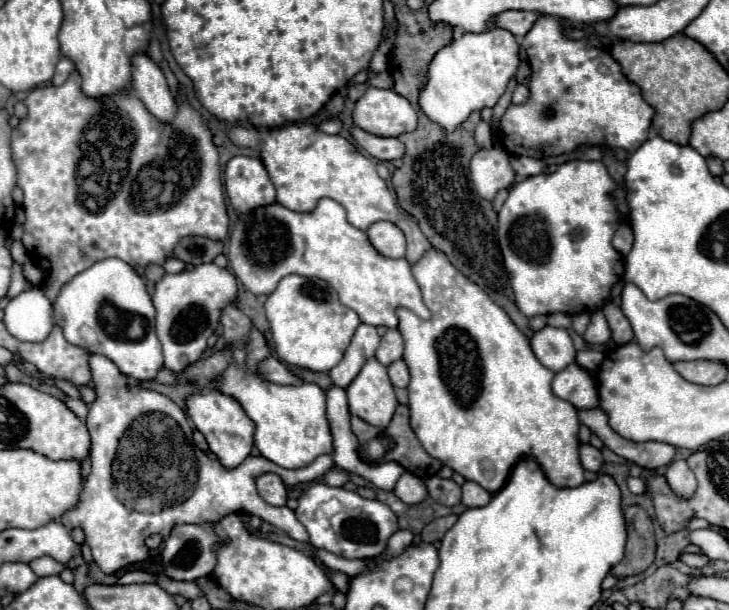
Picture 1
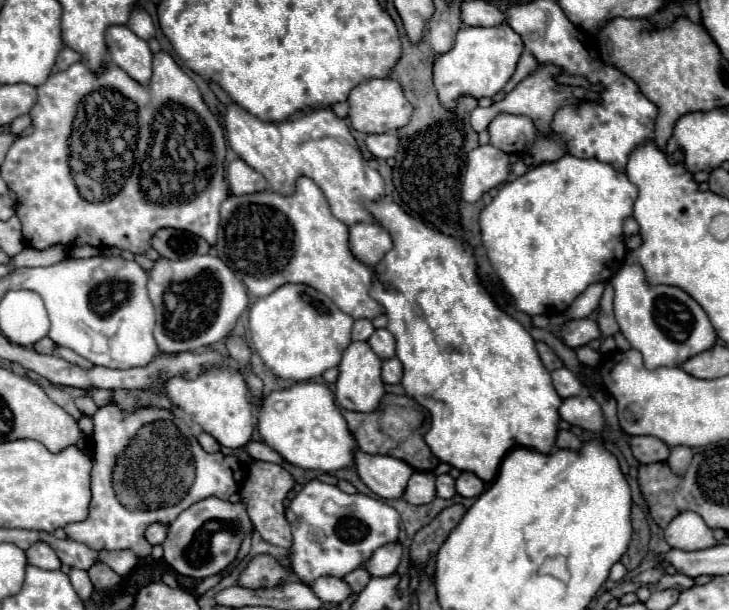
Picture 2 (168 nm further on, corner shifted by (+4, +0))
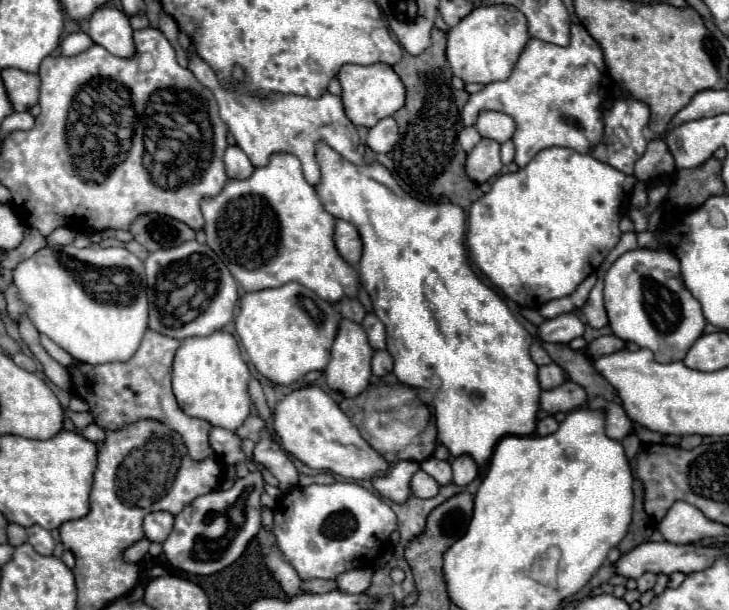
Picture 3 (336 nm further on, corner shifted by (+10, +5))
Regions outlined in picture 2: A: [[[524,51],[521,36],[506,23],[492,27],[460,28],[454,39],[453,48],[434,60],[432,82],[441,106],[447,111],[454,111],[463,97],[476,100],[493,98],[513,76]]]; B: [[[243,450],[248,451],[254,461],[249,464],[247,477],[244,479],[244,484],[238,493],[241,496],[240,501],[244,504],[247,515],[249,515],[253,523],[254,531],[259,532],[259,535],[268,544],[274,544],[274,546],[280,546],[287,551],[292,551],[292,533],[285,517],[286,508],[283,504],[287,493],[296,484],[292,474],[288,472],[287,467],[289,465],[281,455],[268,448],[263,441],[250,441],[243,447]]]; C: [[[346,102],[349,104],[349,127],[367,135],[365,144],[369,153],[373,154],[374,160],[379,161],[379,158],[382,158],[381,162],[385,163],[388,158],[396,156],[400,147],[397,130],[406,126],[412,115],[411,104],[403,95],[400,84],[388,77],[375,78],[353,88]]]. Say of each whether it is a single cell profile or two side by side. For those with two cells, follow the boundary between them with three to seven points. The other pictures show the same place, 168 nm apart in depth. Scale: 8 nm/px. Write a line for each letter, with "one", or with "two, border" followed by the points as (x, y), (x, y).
A: one
B: two, border (254, 461), (269, 461), (286, 468)
C: two, border (396, 133), (369, 133), (367, 135)

